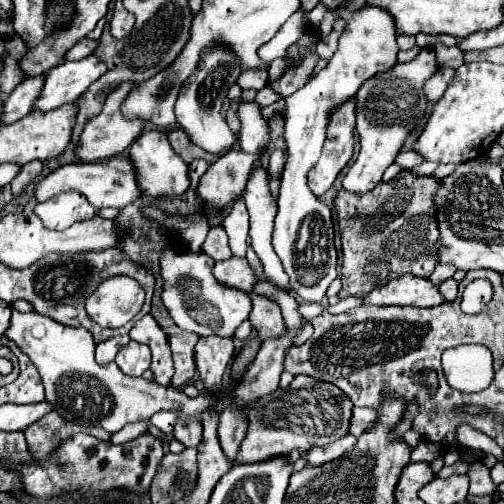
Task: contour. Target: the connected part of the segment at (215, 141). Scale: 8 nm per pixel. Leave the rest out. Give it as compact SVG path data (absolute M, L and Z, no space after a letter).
M213 47L213 51L205 51L205 55L201 55L201 65L197 65L197 71L181 85L181 91L177 95L177 123L193 139L193 143L209 153L219 153L221 149L235 143L235 135L221 115L221 105L227 97L227 89L235 85L239 75L241 69L237 67L237 59L233 59L233 51L225 51L225 47Z

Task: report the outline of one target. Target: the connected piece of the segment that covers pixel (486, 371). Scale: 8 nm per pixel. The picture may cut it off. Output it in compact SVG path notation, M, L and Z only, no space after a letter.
M461 345L447 349L443 355L443 373L453 389L475 393L493 381L491 353L481 345Z

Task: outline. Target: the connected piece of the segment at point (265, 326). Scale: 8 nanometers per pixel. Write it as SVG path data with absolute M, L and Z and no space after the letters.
M249 291L253 309L251 309L251 319L259 319L259 325L255 325L255 329L259 329L259 337L265 341L269 337L281 335L283 333L283 317L281 317L281 309L273 303L269 303L269 299L255 295L253 291Z

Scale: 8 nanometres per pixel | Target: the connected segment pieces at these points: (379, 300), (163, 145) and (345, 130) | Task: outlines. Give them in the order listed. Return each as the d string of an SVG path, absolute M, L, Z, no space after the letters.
M405 275L389 281L381 289L373 289L365 297L365 305L413 305L413 307L435 307L443 303L439 287L429 283L425 277Z
M157 129L145 131L129 147L129 157L131 157L133 165L135 165L137 181L139 181L139 187L143 191L143 195L151 195L151 197L159 197L159 195L181 195L189 187L187 165L171 149L165 131L157 131Z
M353 99L331 113L323 153L315 167L308 172L308 186L313 195L323 195L339 175L339 171L353 157L353 129L355 105Z

